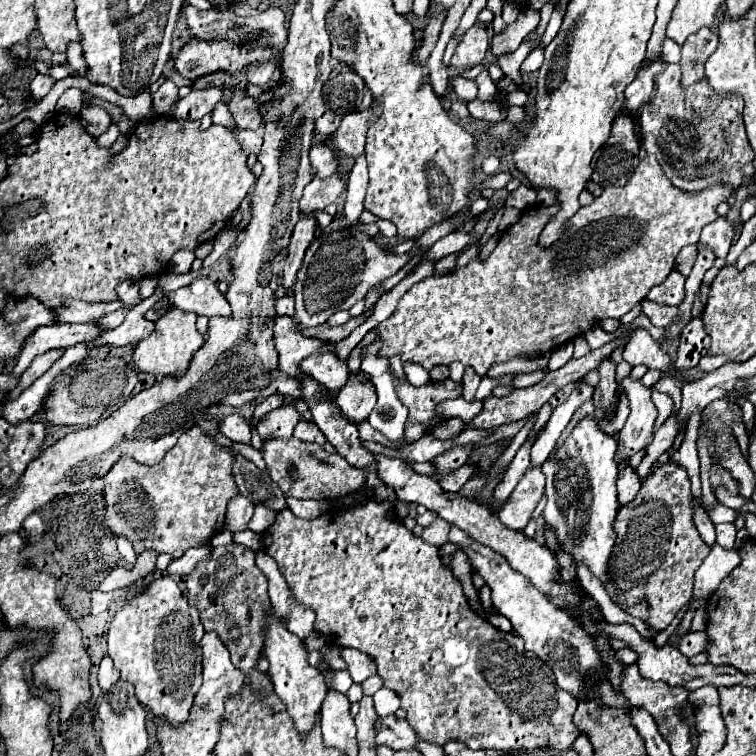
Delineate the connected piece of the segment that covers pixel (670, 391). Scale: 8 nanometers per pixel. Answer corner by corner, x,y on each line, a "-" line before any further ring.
664,376
655,385
653,385
651,389
653,391
667,393
675,403
675,406
673,407
673,412
676,412
679,409
679,406
681,406
682,387
683,383
677,378

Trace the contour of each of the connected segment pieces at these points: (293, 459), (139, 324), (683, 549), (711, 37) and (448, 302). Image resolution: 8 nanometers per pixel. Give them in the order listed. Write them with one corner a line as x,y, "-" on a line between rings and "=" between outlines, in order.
297,438
291,440
267,440
263,444
263,458
269,468
269,476
273,482
291,498
301,500
337,500
337,496
347,496
363,488
365,484
365,472
359,468
353,468
345,462
345,458
337,454
325,452
317,444
301,442
=
157,289
152,296
143,300
141,304
137,304
135,308
131,308
127,312
127,318
121,326
117,326
113,332
105,334
101,338
101,342
111,344
111,346
127,346
127,344
139,344
141,338
149,336
149,332
153,332
153,322
149,322
145,318
145,312
149,308
153,308
153,304
163,298
161,290
=
667,462
661,468
655,468
649,474
649,480
641,484
641,492
635,496
635,500
627,506
619,508
617,520
615,520
615,532
617,532
617,544
613,548
611,556
611,578
619,586
619,602
629,606
637,602
639,598
647,598
651,606
649,624
655,630
667,628
677,612
693,598
693,574
703,562
703,558
709,554
709,546
699,536
695,524
693,524
693,506
691,506
691,490
689,490
689,478
685,468
679,464
=
701,28
681,46
681,88
705,78
705,60
717,50
719,38
711,28
=
645,156
623,188
605,188
589,206
581,206
565,224
565,232
553,246
539,246
539,232
559,212
559,204
531,206
523,210
517,224
509,226
499,238
491,256
481,262
471,260
467,266
443,274
439,278
425,278
411,286
399,300
397,310
377,326
383,338
383,356
399,354
403,362
415,362
431,370
435,364
451,364
461,360
479,376
485,376
491,366
503,364
517,356
545,354
557,350
561,344
575,340
605,318
621,318
647,292
661,284
673,270
675,258
683,246
697,244
701,230
719,218
717,204
735,196
735,188
725,182
715,182
699,192
675,188
665,176
655,156

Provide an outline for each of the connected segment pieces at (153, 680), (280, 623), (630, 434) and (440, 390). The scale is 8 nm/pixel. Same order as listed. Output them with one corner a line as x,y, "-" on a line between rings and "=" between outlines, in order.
163,574
149,586
147,592
137,594
113,616
109,626
109,656
115,662
115,668
121,672
121,680
135,686
141,704
147,704
155,716
165,716
169,724
181,724
187,720
193,696
201,686
199,640
203,634
205,632
199,622
197,608
191,608
173,578
=
273,608
265,612
265,624
263,624
263,650
261,654
269,660
269,670
267,674
271,676
275,684
275,694
281,698
285,704
285,710
289,712
289,718
293,720
293,726
297,732
305,734
311,732
313,726
317,724
317,718
321,714
321,704
327,694
327,684
325,676
319,672
319,668
311,666
307,662
307,650
303,648
301,638
291,634
287,630
287,620
275,616
=
625,378
623,390
627,392
631,414
621,430
621,448
617,448
617,462
623,458
629,458
631,454
645,450
653,440
653,426
657,418
657,408
651,402
651,390
645,388
639,380
=
391,368
389,374
393,378
393,386
401,404
409,410
407,422
421,424
427,430
433,430
435,426
441,424
441,420
437,420
435,416
437,404
441,404
441,400
453,400
463,396
463,384
451,378
429,380
423,386
413,386
411,382
397,378

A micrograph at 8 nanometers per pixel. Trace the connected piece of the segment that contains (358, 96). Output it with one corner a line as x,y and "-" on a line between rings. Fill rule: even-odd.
347,68
347,72
339,72
335,78
325,84
325,116
317,120
317,132
327,136
337,130
337,124
353,112
365,96
363,80

